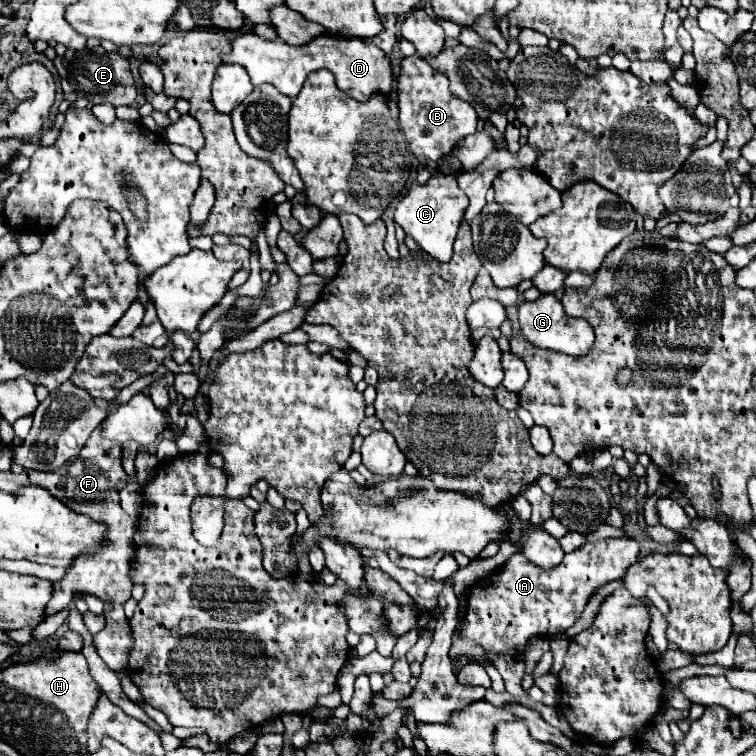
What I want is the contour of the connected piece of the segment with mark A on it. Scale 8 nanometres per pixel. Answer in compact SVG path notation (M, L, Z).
M607 538L599 542L587 542L585 546L569 552L563 556L563 562L555 568L541 568L529 562L523 554L513 554L497 572L481 580L479 584L469 590L467 598L467 612L461 626L461 636L473 640L475 644L483 646L487 652L493 654L507 654L507 656L521 656L527 642L533 636L555 636L567 632L571 624L575 624L587 604L587 600L595 594L597 588L609 584L611 580L623 578L627 568L635 564L639 558L639 544L633 538Z

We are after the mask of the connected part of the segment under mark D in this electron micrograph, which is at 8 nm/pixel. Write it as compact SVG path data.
M243 32L231 40L231 52L223 56L223 62L241 64L251 76L253 86L263 82L273 84L279 92L289 98L295 98L309 72L327 68L333 72L337 86L351 98L365 102L373 92L391 92L391 64L389 56L383 54L377 46L361 38L343 38L343 36L317 36L307 44L291 46L281 38L263 38L255 32Z

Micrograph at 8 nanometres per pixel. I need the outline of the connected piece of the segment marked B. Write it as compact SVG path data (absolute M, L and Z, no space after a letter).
M417 54L401 60L401 70L397 76L397 108L399 124L407 138L409 150L423 166L451 154L455 144L461 142L465 136L473 134L477 128L475 108L471 108L469 102L451 94L447 76L433 70Z

